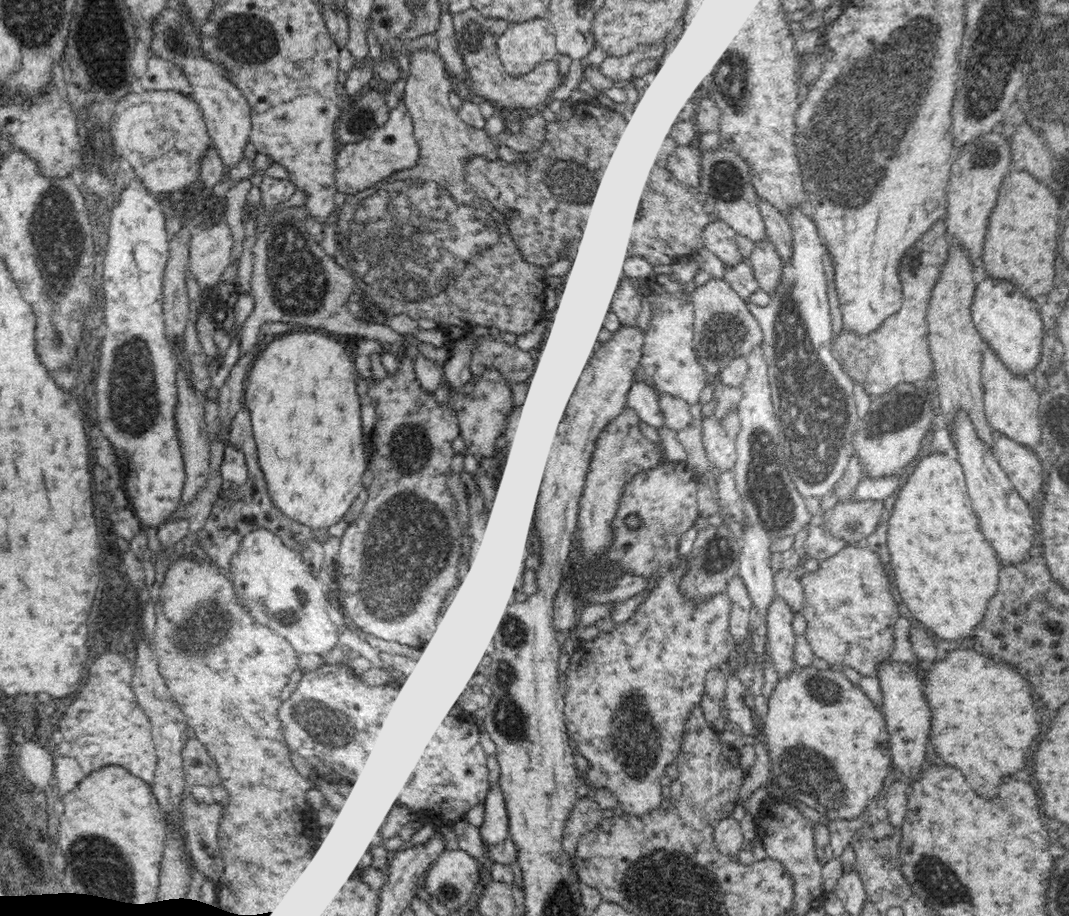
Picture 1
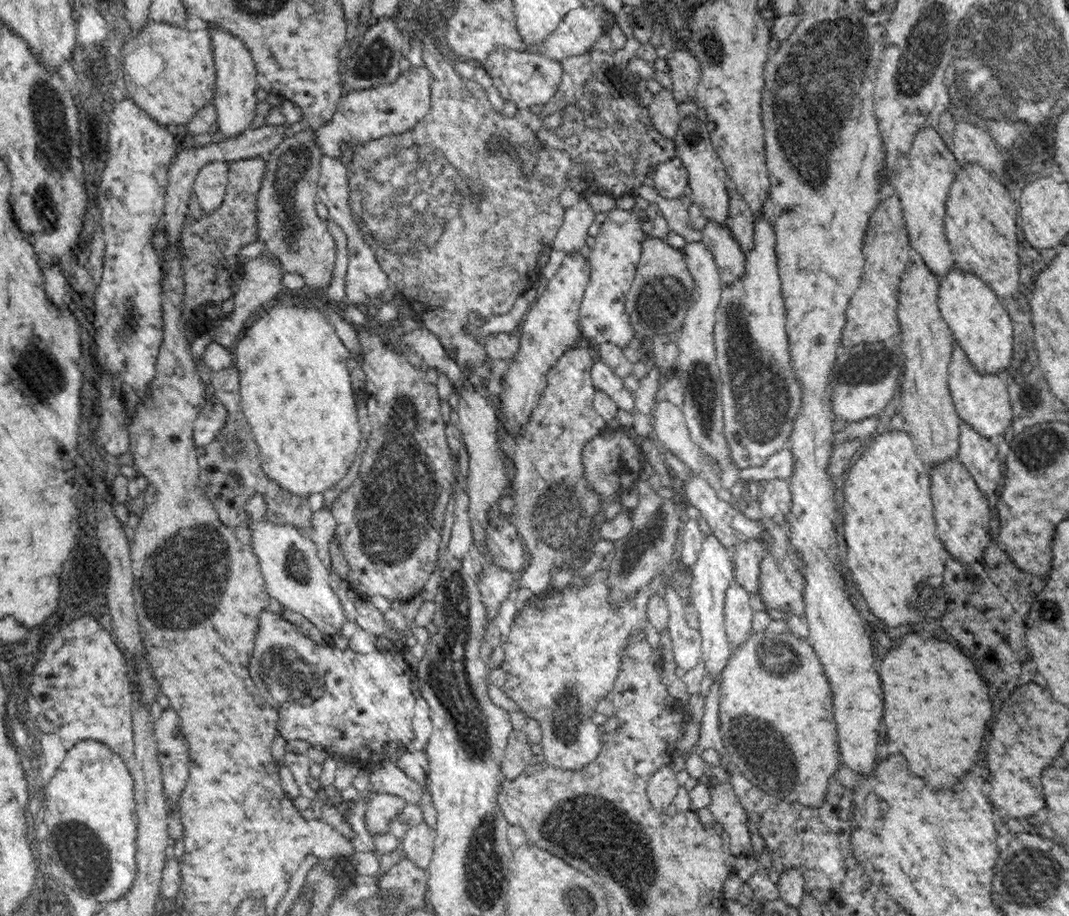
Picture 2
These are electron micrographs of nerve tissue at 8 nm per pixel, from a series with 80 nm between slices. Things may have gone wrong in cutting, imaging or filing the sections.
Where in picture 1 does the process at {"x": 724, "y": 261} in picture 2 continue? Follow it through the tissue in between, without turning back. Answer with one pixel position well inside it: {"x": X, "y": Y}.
{"x": 768, "y": 265}

